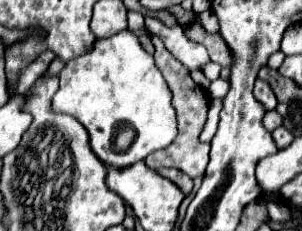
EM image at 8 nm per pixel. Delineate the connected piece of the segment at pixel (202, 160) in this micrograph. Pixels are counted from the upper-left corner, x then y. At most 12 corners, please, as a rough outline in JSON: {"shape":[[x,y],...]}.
{"shape":[[152,35],[156,67],[176,109],[172,145],[148,155],[148,169],[204,175],[210,145],[198,135],[208,95]]}

